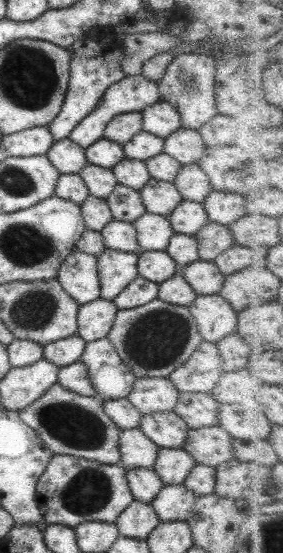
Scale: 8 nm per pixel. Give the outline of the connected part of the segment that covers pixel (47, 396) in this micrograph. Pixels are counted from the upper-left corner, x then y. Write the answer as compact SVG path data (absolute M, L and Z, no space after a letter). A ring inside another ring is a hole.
M54 385L38 400L17 411L19 420L41 439L52 455L67 455L102 465L117 465L120 460L118 438L121 432L102 408L97 397L84 397Z

